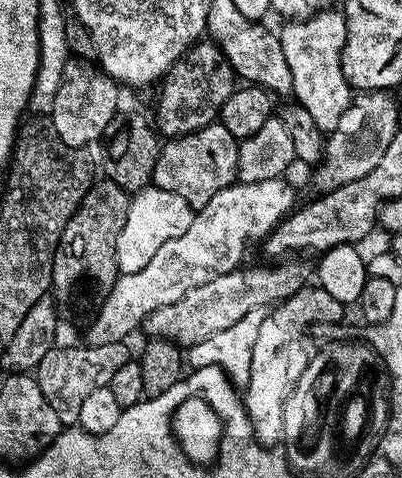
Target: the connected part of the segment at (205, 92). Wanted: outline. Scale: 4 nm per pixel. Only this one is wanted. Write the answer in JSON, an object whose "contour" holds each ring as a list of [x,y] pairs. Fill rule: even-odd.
{"contour":[[[200,40],[167,71],[161,85],[163,87],[159,90],[159,103],[155,106],[155,118],[153,117],[154,125],[164,139],[180,138],[182,134],[210,126],[220,117],[225,100],[229,100],[231,93],[237,89],[237,75],[217,43]]]}

